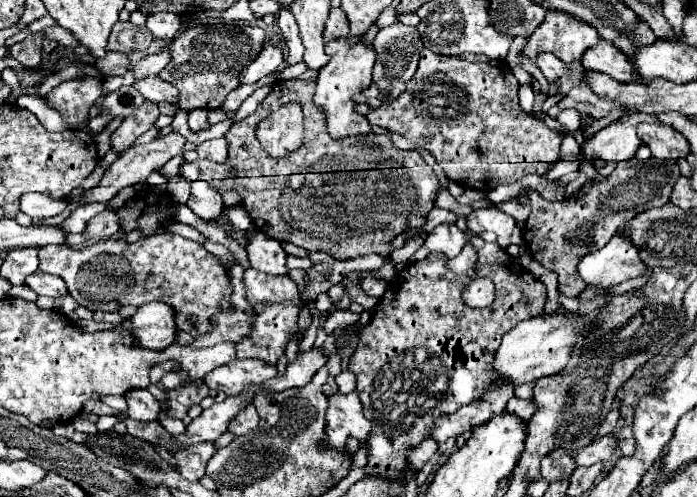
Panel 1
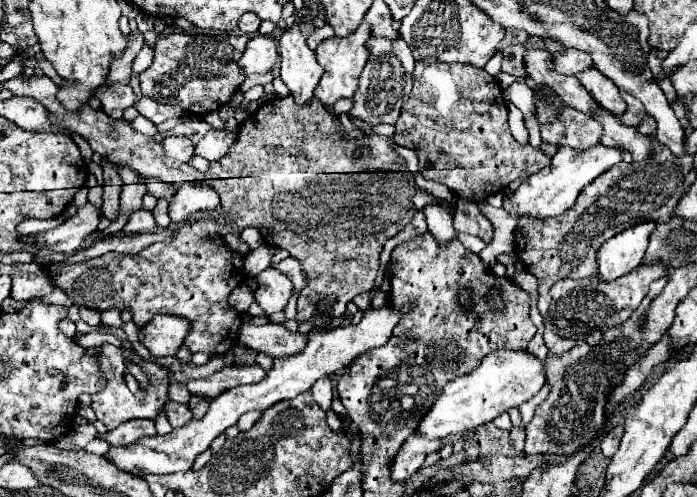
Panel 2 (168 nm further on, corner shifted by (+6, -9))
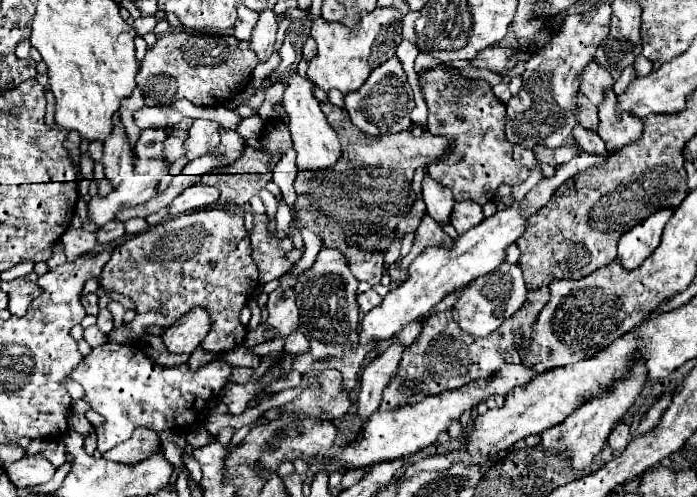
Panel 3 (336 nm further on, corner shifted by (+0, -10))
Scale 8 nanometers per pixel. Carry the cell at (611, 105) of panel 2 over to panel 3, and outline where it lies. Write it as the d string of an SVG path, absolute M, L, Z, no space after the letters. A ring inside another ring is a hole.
M607 92L605 102L599 106L599 128L597 134L603 138L611 154L637 142L643 134L643 122L635 116L615 116L615 94Z

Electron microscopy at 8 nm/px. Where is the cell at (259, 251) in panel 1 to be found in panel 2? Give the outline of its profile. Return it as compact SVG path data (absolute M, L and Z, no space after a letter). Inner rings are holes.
M267 267L263 273L257 275L257 279L259 279L259 287L255 299L259 307L265 311L265 315L269 317L271 313L285 309L293 291L291 279L273 267Z

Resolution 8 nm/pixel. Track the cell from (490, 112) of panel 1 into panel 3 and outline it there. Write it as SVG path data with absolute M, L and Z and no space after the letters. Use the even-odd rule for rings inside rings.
M443 66L427 70L419 80L423 98L429 106L427 130L431 134L455 138L455 152L447 156L447 160L433 164L427 172L443 186L451 188L455 200L473 200L483 206L487 200L497 196L501 184L521 184L529 176L529 170L517 164L511 156L513 144L507 144L503 136L505 104L495 98L491 84L485 80L473 80L473 86L465 90L461 86L463 80L463 76L451 74Z

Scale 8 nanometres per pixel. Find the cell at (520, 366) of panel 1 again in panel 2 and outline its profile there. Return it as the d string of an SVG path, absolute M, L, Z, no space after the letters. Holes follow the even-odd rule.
M499 349L483 357L481 365L469 375L457 377L445 385L443 395L433 403L429 415L421 419L419 431L429 439L467 433L473 427L493 421L499 413L529 401L545 385L545 367L527 349Z

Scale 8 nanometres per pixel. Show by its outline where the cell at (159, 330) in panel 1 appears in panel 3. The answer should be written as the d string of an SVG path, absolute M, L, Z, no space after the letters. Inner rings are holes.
M193 308L165 330L163 342L173 354L191 354L211 330L211 318L205 308Z

